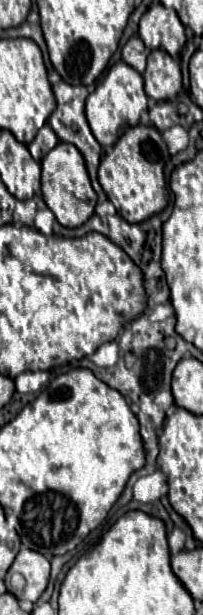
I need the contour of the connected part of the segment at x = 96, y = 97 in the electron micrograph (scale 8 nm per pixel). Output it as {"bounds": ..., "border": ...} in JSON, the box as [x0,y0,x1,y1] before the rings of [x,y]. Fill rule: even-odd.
{"bounds":[86,60,148,146],"border":[[[124,60],[116,62],[106,76],[96,84],[96,90],[86,98],[86,118],[94,138],[100,146],[112,146],[128,126],[136,126],[140,114],[148,108],[148,96],[144,92],[142,76]]]}

